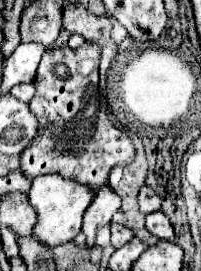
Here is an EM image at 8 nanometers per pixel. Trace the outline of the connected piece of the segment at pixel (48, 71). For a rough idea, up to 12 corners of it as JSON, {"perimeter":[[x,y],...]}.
{"perimeter":[[100,48],[44,52],[26,178],[98,190],[134,160],[108,120]]}

